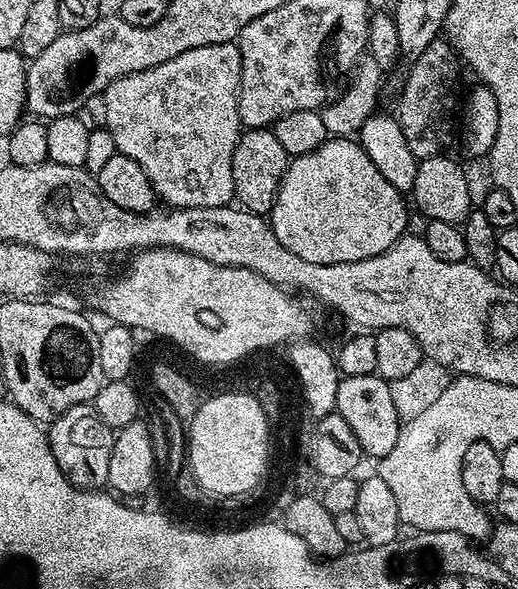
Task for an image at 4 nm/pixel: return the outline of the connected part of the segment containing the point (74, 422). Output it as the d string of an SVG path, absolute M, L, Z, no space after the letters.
M78 404L65 414L61 414L56 420L50 421L46 429L47 441L51 444L51 453L57 462L57 466L65 473L70 484L84 490L99 490L107 484L109 478L109 457L113 455L113 442L116 429L106 424L95 412L91 404Z

